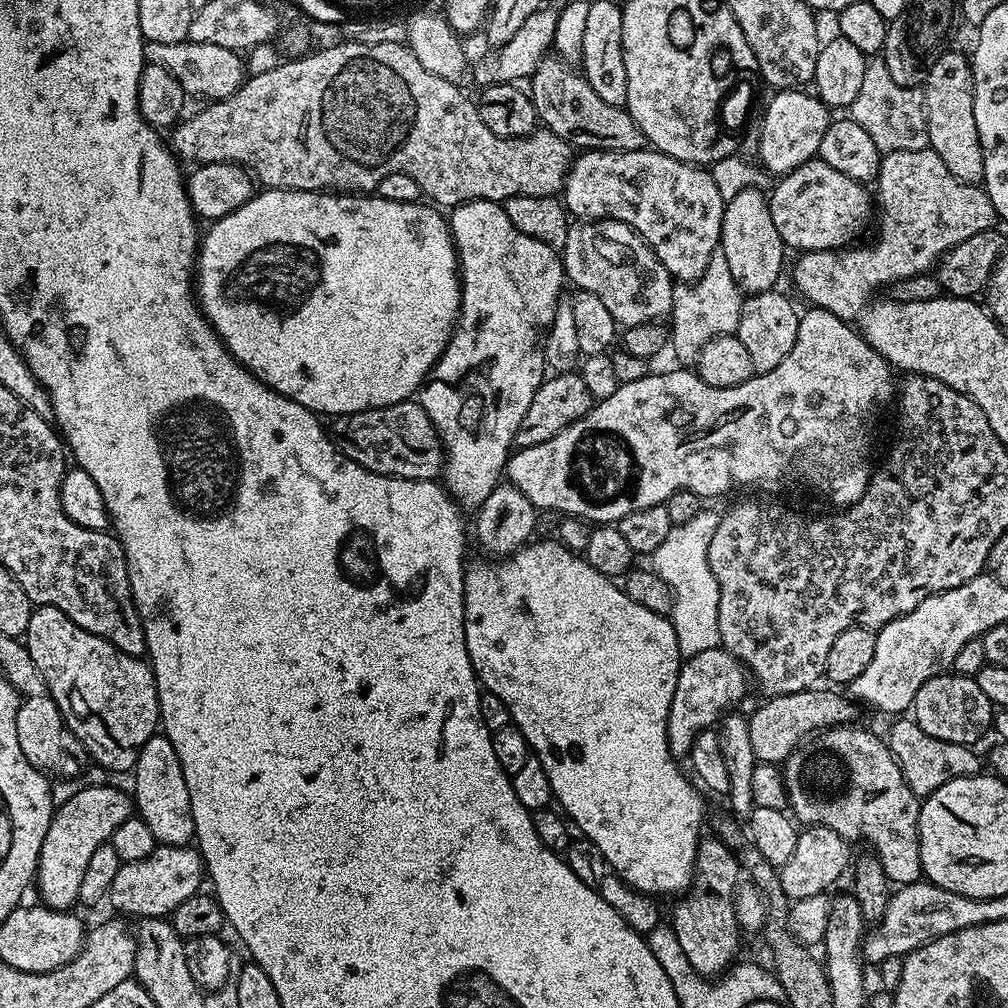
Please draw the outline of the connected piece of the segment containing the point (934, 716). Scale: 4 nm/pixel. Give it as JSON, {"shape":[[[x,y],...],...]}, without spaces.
{"shape":[[[943,672],[932,676],[919,687],[912,707],[912,716],[926,734],[941,738],[942,741],[972,746],[993,725],[994,705],[979,689],[975,677]]]}

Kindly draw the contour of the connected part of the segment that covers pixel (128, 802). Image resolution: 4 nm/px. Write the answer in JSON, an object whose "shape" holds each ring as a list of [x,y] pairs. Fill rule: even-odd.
{"shape":[[[108,784],[77,787],[72,797],[55,809],[40,856],[36,860],[35,887],[40,887],[39,899],[49,908],[68,910],[80,899],[82,877],[90,857],[98,846],[111,841],[114,830],[122,826],[134,812],[134,800],[126,791]]]}

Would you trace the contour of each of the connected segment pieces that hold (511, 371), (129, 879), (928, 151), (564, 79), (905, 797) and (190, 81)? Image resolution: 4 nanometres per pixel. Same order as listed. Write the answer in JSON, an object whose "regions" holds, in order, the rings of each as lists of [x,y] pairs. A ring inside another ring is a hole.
{"regions":[[[[471,200],[465,204],[455,205],[451,212],[452,241],[456,244],[456,259],[460,261],[460,316],[456,319],[456,327],[452,330],[452,337],[448,340],[448,345],[436,359],[436,365],[428,373],[419,389],[418,402],[424,407],[426,414],[430,414],[436,427],[436,433],[440,436],[440,442],[444,445],[445,461],[442,469],[444,487],[461,509],[476,510],[479,509],[482,502],[486,502],[486,498],[496,489],[496,485],[501,483],[506,472],[509,455],[514,448],[518,426],[522,426],[522,418],[526,418],[526,410],[530,410],[530,402],[534,402],[534,394],[546,379],[544,337],[549,326],[554,322],[556,308],[562,302],[560,291],[566,288],[566,277],[561,253],[555,248],[546,246],[546,242],[538,242],[534,238],[530,238],[530,234],[522,234],[522,230],[518,230],[518,226],[514,226],[514,222],[510,222],[503,203],[495,200]]],[[[157,844],[156,849],[150,854],[150,858],[142,858],[142,862],[130,862],[121,864],[118,875],[108,891],[108,900],[120,912],[129,912],[135,918],[147,918],[158,916],[161,918],[171,917],[172,912],[186,898],[190,898],[195,892],[201,891],[203,881],[206,876],[204,861],[200,859],[199,851],[195,847],[183,844]]],[[[929,147],[923,148],[922,150],[894,150],[893,152],[883,153],[882,159],[880,161],[880,169],[878,170],[878,174],[876,175],[876,179],[874,181],[874,187],[876,187],[876,190],[874,188],[874,204],[875,204],[875,207],[878,209],[878,216],[880,212],[880,229],[878,229],[876,232],[876,241],[874,241],[873,244],[868,244],[862,248],[854,248],[855,246],[847,246],[847,247],[838,248],[836,250],[826,249],[826,250],[818,250],[817,252],[800,252],[799,255],[796,256],[797,258],[796,265],[794,265],[792,268],[792,284],[794,287],[797,288],[798,291],[800,291],[800,296],[802,299],[809,300],[807,303],[811,305],[811,307],[821,308],[822,310],[826,310],[830,314],[834,314],[838,318],[842,318],[843,320],[847,320],[849,322],[855,321],[857,317],[859,317],[860,313],[864,311],[869,301],[873,299],[872,292],[878,291],[879,288],[883,286],[883,284],[896,284],[899,282],[899,280],[908,280],[911,278],[911,276],[922,275],[923,272],[931,273],[933,269],[935,269],[940,257],[944,256],[954,246],[958,246],[958,242],[966,242],[966,238],[974,238],[974,234],[978,234],[979,232],[989,231],[989,229],[991,229],[993,225],[995,225],[992,223],[994,222],[997,223],[997,220],[998,220],[996,211],[994,210],[994,206],[990,202],[988,193],[984,191],[983,187],[977,186],[975,184],[967,184],[966,182],[962,182],[958,178],[954,178],[954,174],[950,174],[950,170],[946,170],[946,165],[942,163],[942,158],[938,158],[938,154],[934,151],[934,149]]],[[[555,54],[544,57],[530,77],[530,95],[539,123],[576,150],[598,152],[629,152],[645,147],[646,141],[638,122],[627,107],[610,106],[594,94],[594,86],[571,63]]],[[[857,726],[825,728],[796,745],[794,751],[783,761],[784,785],[788,791],[788,808],[791,815],[801,825],[829,827],[844,841],[865,840],[871,851],[882,862],[882,870],[893,885],[914,884],[921,879],[924,867],[920,861],[920,821],[921,797],[906,786],[902,770],[888,749],[887,743],[872,732]]],[[[189,39],[173,44],[154,42],[147,45],[146,56],[151,63],[170,70],[189,97],[205,96],[203,99],[208,102],[233,96],[246,79],[246,64],[241,53],[226,46],[210,46],[210,42],[195,44]]]]}

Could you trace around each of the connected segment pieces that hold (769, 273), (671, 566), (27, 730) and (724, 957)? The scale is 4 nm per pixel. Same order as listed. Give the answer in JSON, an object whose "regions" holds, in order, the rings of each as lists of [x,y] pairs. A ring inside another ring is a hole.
{"regions":[[[[746,188],[725,203],[719,251],[726,254],[730,274],[734,274],[741,293],[771,292],[779,285],[786,247],[771,218],[769,197],[761,189]]],[[[705,507],[690,522],[685,524],[673,524],[670,534],[662,541],[662,546],[654,550],[650,557],[650,568],[661,576],[662,581],[670,586],[673,592],[673,608],[670,615],[674,625],[674,634],[678,638],[678,650],[681,657],[687,658],[694,654],[702,654],[702,650],[710,650],[720,644],[720,631],[718,630],[718,600],[720,598],[720,587],[710,570],[708,551],[710,540],[714,538],[714,530],[718,530],[718,522],[721,513],[714,509]]],[[[41,694],[41,696],[25,695],[21,699],[18,706],[16,729],[18,730],[18,746],[22,746],[22,754],[26,754],[26,762],[30,762],[30,766],[34,766],[39,772],[45,773],[49,777],[62,776],[58,778],[70,778],[66,776],[76,776],[83,770],[84,763],[89,763],[90,757],[87,750],[78,744],[76,735],[68,729],[58,706],[47,694]]],[[[704,838],[696,847],[696,870],[692,874],[692,887],[675,901],[670,926],[678,934],[682,954],[694,966],[699,976],[715,978],[727,973],[737,963],[742,929],[734,914],[736,890],[742,880],[742,869],[737,853],[720,840]]]]}

